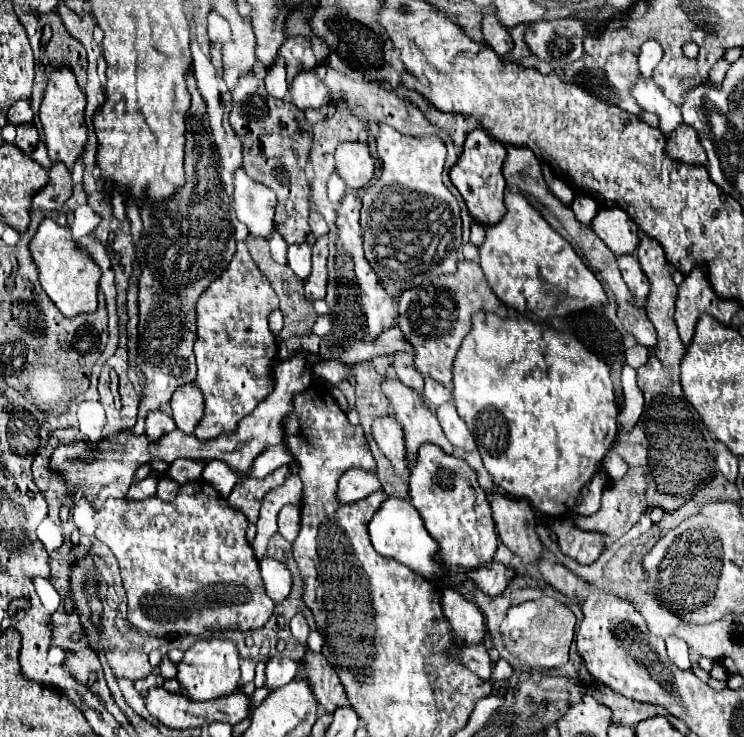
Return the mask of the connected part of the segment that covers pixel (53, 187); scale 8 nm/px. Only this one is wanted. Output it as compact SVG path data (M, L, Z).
M56 162L48 170L48 174L50 174L50 182L42 192L38 192L34 196L32 206L34 208L44 208L44 210L60 210L64 206L64 202L72 196L70 170L64 164Z

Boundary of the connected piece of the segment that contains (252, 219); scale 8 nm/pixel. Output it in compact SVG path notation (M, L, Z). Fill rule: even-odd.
M238 168L234 172L234 210L252 236L268 238L274 230L276 194Z

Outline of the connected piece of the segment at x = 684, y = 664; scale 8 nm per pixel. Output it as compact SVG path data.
M668 636L668 638L666 638L666 646L668 646L668 656L670 656L670 660L672 660L678 668L690 668L688 644L686 644L682 638Z

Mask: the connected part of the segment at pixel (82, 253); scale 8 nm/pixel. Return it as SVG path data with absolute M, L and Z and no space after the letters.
M44 218L36 236L30 242L32 258L38 266L40 284L50 300L58 306L58 310L72 318L82 312L96 312L98 308L98 282L100 282L100 268L90 258L86 250L82 250L74 240L68 226L56 224L52 218Z

